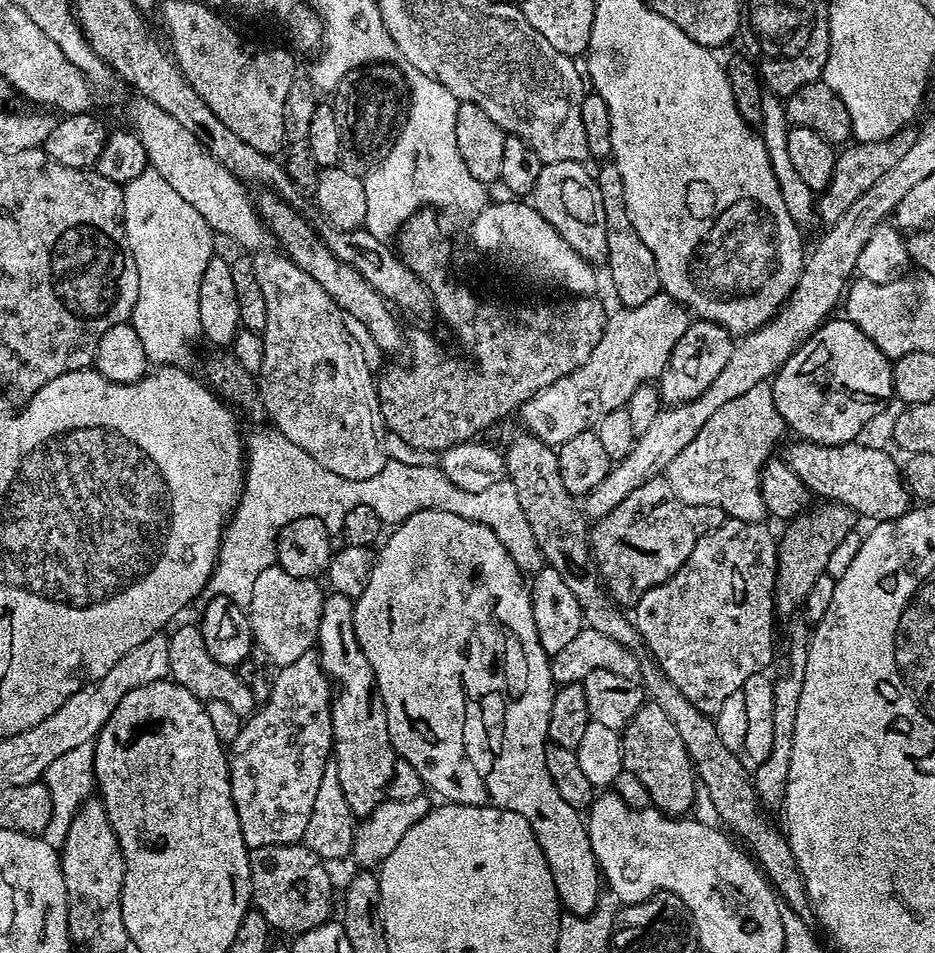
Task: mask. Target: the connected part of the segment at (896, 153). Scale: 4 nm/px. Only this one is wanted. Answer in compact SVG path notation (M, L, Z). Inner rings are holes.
M905 126L885 140L865 144L856 142L839 149L834 174L818 196L818 216L821 221L825 220L825 225L836 224L838 218L842 218L842 214L846 214L846 210L854 206L854 202L858 202L858 198L862 198L862 194L866 194L866 190L870 190L870 186L874 186L874 182L882 178L882 174L887 174L898 163L898 158L902 158L902 154L910 150L910 146L914 146L918 135L917 129L914 129L915 127Z

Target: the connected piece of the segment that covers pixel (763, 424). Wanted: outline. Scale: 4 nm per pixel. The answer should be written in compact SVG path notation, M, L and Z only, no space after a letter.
M765 382L752 387L750 390L746 390L746 394L740 395L739 398L734 398L734 402L726 402L726 406L722 406L722 410L718 410L718 414L714 414L714 418L710 418L710 422L706 422L706 426L702 426L702 430L698 430L694 442L690 442L690 446L686 446L686 450L682 450L682 454L678 454L678 458L674 458L674 462L668 464L666 475L670 486L674 490L674 494L678 494L678 498L682 498L682 502L693 504L694 506L718 506L724 511L725 517L733 520L745 520L755 524L761 523L769 513L760 489L760 475L765 464L768 463L770 457L775 453L772 451L775 450L776 443L779 442L780 435L783 434L784 430L786 431L786 423L782 414L779 413L779 408L774 400L771 383Z

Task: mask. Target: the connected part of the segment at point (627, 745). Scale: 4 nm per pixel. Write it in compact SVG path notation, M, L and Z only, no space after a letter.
M645 702L630 718L628 725L622 730L624 741L624 772L636 776L636 780L648 791L653 805L661 812L683 817L684 812L693 807L698 787L698 776L694 771L692 759L688 757L686 746L682 742L682 734L678 734L678 726L670 722L670 714L662 710L655 702Z

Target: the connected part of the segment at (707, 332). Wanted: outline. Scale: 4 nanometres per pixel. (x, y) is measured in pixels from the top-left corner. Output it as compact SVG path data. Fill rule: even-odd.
M693 319L689 323L686 334L678 338L663 374L658 377L661 401L674 405L697 400L702 392L714 382L714 378L722 374L726 362L730 362L733 343L732 333L722 326L709 320Z

